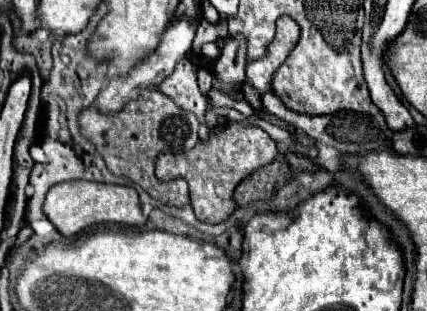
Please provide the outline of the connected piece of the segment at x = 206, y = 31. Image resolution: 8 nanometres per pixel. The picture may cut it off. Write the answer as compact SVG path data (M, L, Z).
M221 17L219 23L209 23L207 19L201 19L191 49L193 49L195 55L199 55L203 43L207 43L207 41L217 41L217 39L225 39L225 37L227 37L227 19L225 19L225 17Z

